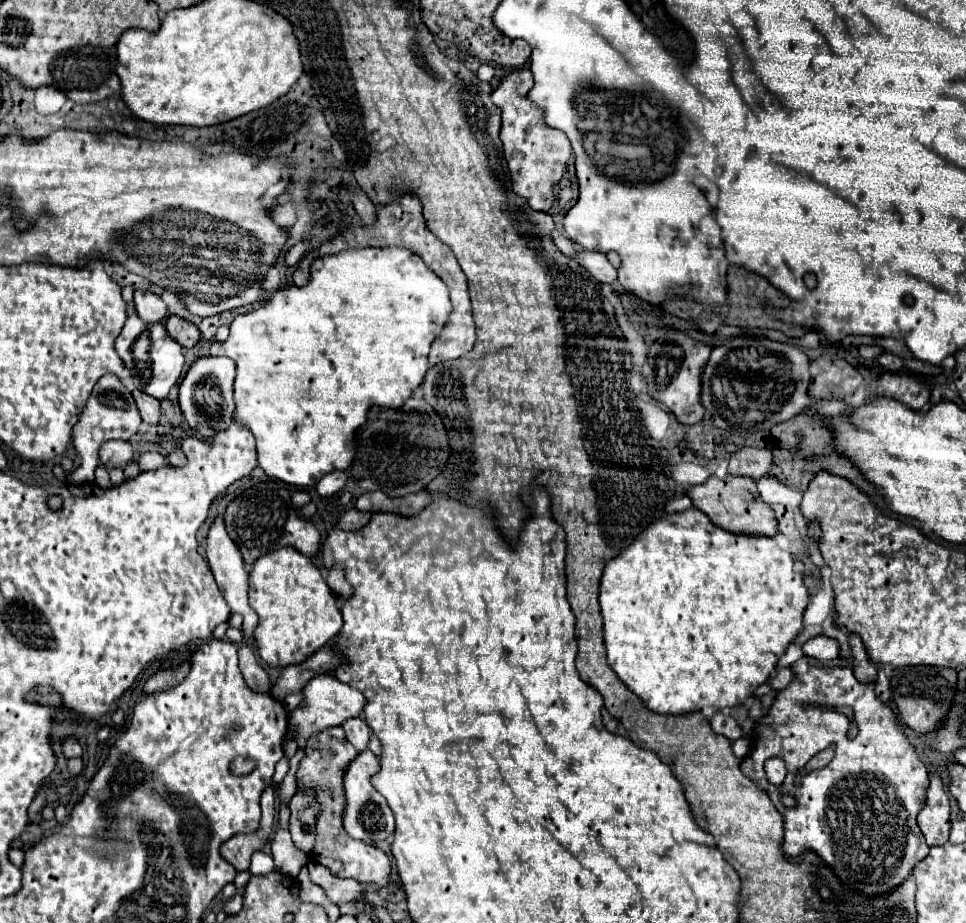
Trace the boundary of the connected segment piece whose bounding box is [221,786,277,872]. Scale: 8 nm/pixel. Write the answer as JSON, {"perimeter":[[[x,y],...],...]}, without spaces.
{"perimeter":[[[267,786],[263,796],[261,796],[261,824],[257,828],[257,832],[251,834],[237,834],[233,836],[229,842],[225,842],[221,846],[221,856],[235,868],[235,870],[247,870],[249,862],[251,862],[251,854],[255,850],[261,850],[265,840],[269,838],[269,834],[273,832],[275,826],[275,790],[273,786]]]}

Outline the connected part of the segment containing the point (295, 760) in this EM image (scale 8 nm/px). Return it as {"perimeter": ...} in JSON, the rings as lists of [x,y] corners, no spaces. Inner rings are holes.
{"perimeter":[[[299,750],[289,762],[291,762],[291,768],[289,768],[289,772],[287,772],[287,776],[285,776],[285,780],[279,784],[279,788],[277,788],[277,796],[279,796],[279,800],[281,800],[281,804],[289,804],[289,800],[293,798],[293,794],[295,794],[295,790],[297,790],[297,786],[295,786],[295,772],[297,772],[297,766],[299,766],[299,760],[303,758],[303,750]]]}

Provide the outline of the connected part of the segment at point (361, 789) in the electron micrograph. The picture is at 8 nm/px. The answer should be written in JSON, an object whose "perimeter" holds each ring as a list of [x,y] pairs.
{"perimeter":[[[365,750],[349,764],[349,768],[345,772],[345,796],[347,796],[345,830],[353,838],[359,838],[359,840],[365,840],[365,842],[387,840],[395,832],[393,812],[387,806],[387,800],[371,784],[371,774],[377,774],[379,768],[381,768],[379,766],[379,758],[375,758],[371,750]]]}

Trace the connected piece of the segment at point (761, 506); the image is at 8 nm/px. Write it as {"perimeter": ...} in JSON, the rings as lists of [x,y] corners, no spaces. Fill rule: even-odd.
{"perimeter":[[[711,476],[707,482],[689,488],[687,496],[691,498],[693,506],[705,512],[713,524],[729,530],[729,532],[745,532],[745,534],[765,534],[773,536],[777,532],[777,520],[769,504],[761,500],[757,494],[755,480],[751,478],[741,478],[741,476],[725,476],[717,478]]]}

